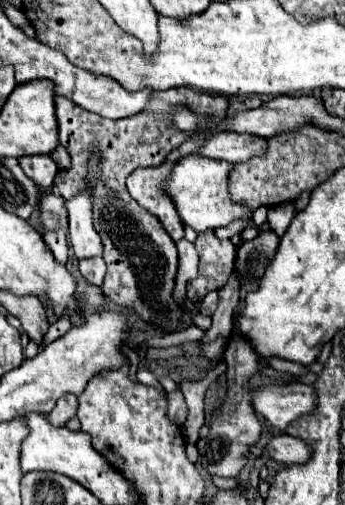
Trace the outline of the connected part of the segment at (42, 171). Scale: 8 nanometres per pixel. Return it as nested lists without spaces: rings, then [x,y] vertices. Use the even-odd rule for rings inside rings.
[[[33,155],[33,157],[21,157],[19,159],[21,169],[29,179],[33,179],[37,185],[51,189],[55,175],[59,173],[57,165],[49,155]]]

